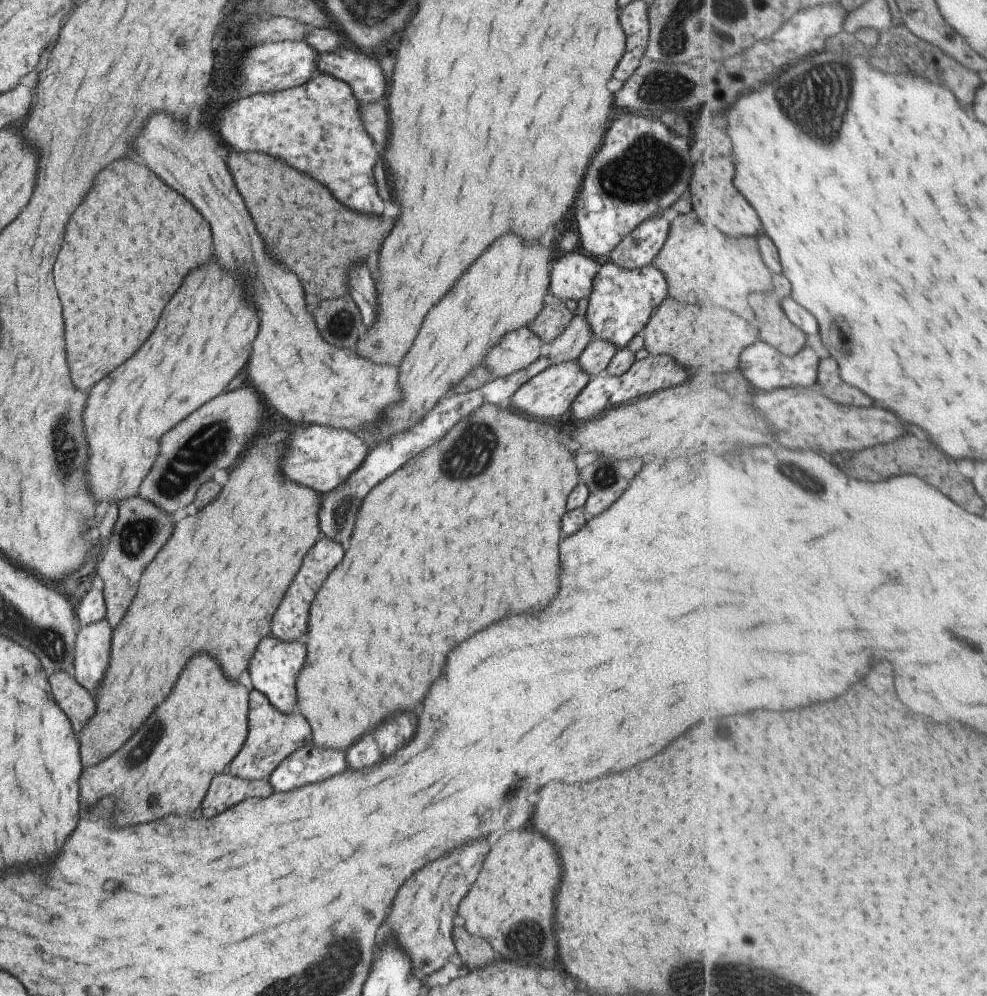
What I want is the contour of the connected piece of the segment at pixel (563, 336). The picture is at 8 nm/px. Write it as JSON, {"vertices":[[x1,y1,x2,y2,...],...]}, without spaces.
{"vertices":[[573,313,567,328,543,349,542,354,547,356,549,365,575,361,593,338,587,318]]}

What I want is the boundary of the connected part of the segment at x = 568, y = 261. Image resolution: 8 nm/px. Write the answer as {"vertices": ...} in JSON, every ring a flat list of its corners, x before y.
{"vertices":[[567,251,555,260,553,270,549,270,548,292,563,302,587,299,599,267,595,260,579,252]]}

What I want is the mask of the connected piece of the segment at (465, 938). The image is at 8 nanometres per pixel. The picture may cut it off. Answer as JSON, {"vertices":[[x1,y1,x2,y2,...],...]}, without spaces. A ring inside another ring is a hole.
{"vertices":[[455,919,453,924,453,932,451,932,451,940,455,944,455,950,461,958,461,962,467,966,467,968,479,968,483,966,485,962,489,962,493,958,493,948,489,946,485,940,481,938,475,938,475,936,469,936,467,932,463,932,463,924,459,924,461,920]]}

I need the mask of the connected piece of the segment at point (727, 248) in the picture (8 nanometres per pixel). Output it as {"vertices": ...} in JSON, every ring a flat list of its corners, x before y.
{"vertices":[[670,213,667,238,651,263,663,274,666,286,669,288,677,280,677,288,675,288,677,294,689,300,682,302,683,304,701,304,699,302,701,298,715,298,715,304,719,304,719,308,731,308,731,312,739,312,739,316,755,316,755,304,751,304,751,296,755,296,755,292,769,292,773,288,773,274,767,268,765,260,761,258,757,238,727,236,714,222,709,226,703,225,693,213]]}

